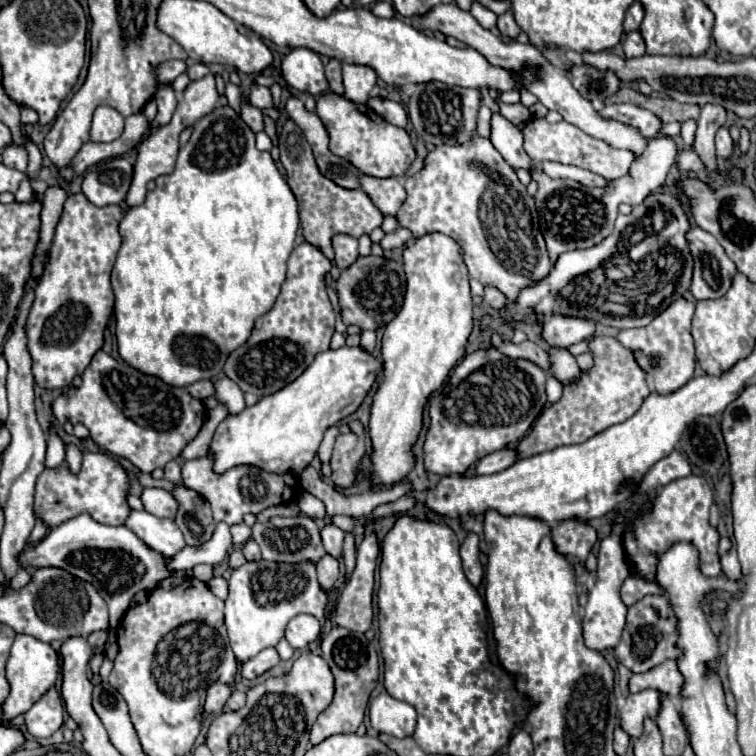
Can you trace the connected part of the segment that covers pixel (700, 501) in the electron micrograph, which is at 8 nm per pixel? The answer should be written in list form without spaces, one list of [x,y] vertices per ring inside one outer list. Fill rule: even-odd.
[[[687,476],[679,478],[667,486],[663,486],[653,500],[651,512],[635,520],[635,532],[623,536],[625,552],[629,562],[647,578],[651,580],[657,566],[657,554],[665,552],[675,542],[693,542],[699,548],[701,558],[701,572],[705,576],[719,576],[721,564],[717,556],[719,534],[713,526],[709,526],[709,508],[713,504],[713,490],[701,476]]]

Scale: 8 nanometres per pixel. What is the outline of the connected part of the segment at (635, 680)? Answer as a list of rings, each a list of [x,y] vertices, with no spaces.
[[[665,660],[663,664],[647,670],[645,674],[633,674],[629,680],[630,693],[642,690],[658,690],[667,696],[679,696],[683,688],[683,676],[677,668],[675,660]]]

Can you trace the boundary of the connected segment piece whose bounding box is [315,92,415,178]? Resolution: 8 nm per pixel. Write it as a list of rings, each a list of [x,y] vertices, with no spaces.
[[[327,92],[317,100],[317,116],[321,118],[325,130],[329,132],[329,148],[335,156],[349,160],[367,176],[391,178],[403,176],[411,162],[415,160],[415,148],[409,134],[403,128],[395,128],[379,114],[375,114],[367,104],[355,104],[335,92]]]

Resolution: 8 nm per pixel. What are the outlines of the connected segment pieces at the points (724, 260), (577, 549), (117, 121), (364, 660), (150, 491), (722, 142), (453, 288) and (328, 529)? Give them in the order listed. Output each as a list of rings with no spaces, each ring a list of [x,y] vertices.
[[[691,224],[687,232],[687,242],[693,254],[693,280],[689,288],[693,298],[721,298],[729,290],[731,280],[737,272],[735,264],[725,254],[715,236],[703,232],[695,224]]]
[[[565,520],[553,528],[553,540],[561,554],[585,560],[597,536],[595,530],[587,526],[583,520]]]
[[[99,106],[93,114],[91,140],[93,142],[113,142],[123,132],[125,118],[111,106]]]
[[[333,628],[327,636],[321,640],[321,652],[325,662],[329,664],[333,678],[335,678],[335,698],[333,702],[319,714],[317,722],[311,728],[311,742],[319,744],[325,738],[341,732],[357,732],[359,724],[363,722],[369,696],[377,686],[379,680],[379,664],[377,664],[377,652],[373,644],[361,634],[351,632],[347,628]]]
[[[145,488],[141,494],[145,510],[159,518],[175,518],[179,504],[175,504],[175,496],[161,488]]]
[[[725,126],[719,128],[719,132],[715,136],[715,146],[717,146],[717,156],[721,156],[721,158],[729,158],[733,154],[733,140]]]
[[[427,234],[409,242],[403,252],[403,266],[407,274],[407,292],[405,302],[395,320],[387,324],[381,342],[381,360],[383,360],[383,382],[379,384],[373,404],[371,404],[371,418],[369,418],[369,438],[371,438],[371,472],[369,480],[371,486],[391,486],[401,482],[413,468],[415,456],[413,446],[423,428],[423,410],[425,404],[437,388],[443,386],[451,368],[457,364],[459,358],[465,356],[465,344],[473,330],[473,302],[469,290],[469,276],[465,262],[459,252],[459,244],[445,236],[445,234]]]
[[[327,524],[323,530],[321,530],[321,538],[323,538],[323,546],[325,546],[325,552],[331,554],[333,558],[341,558],[343,554],[343,530],[333,526],[333,524]]]

